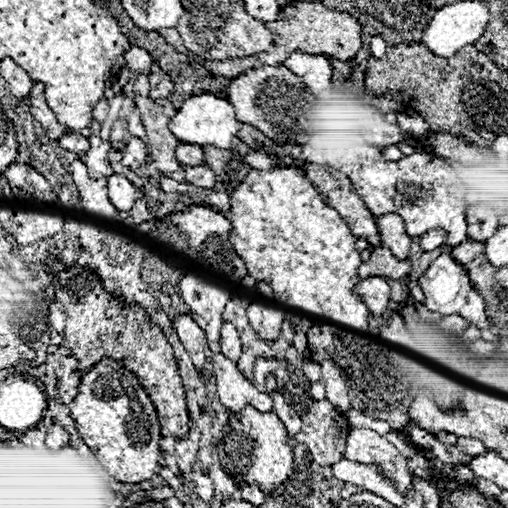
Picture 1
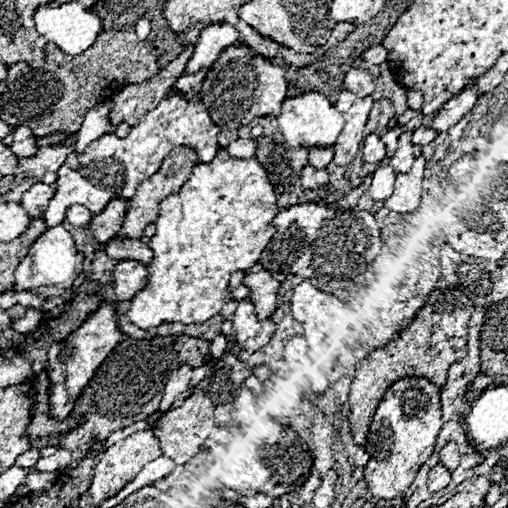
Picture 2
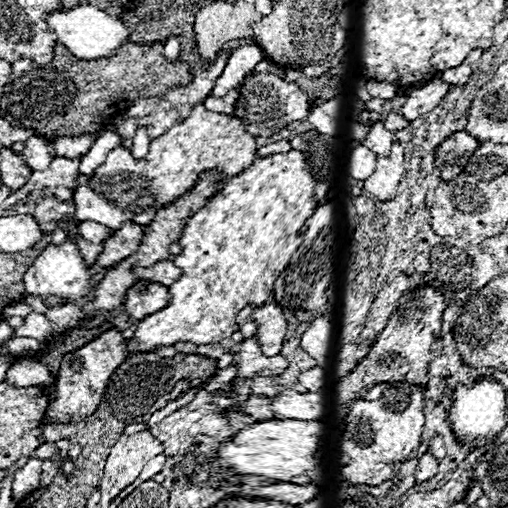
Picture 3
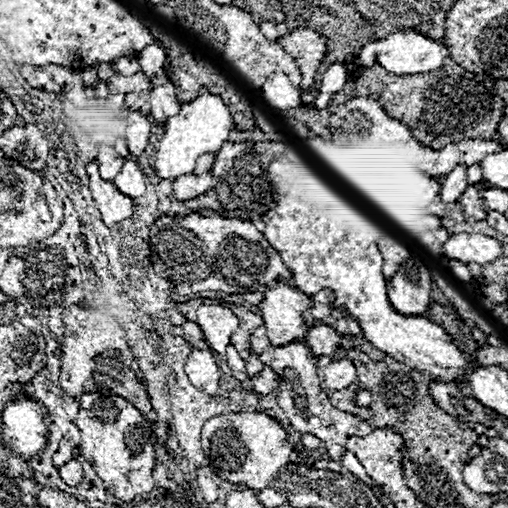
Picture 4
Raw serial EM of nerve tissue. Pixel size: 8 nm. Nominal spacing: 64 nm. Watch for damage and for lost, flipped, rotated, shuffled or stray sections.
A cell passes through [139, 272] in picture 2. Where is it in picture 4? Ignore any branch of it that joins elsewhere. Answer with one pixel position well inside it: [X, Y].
[410, 292]

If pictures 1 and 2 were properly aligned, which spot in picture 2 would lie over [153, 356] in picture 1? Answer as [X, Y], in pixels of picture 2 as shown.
[372, 374]

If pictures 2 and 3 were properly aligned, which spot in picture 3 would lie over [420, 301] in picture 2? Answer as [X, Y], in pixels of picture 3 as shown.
[392, 305]

